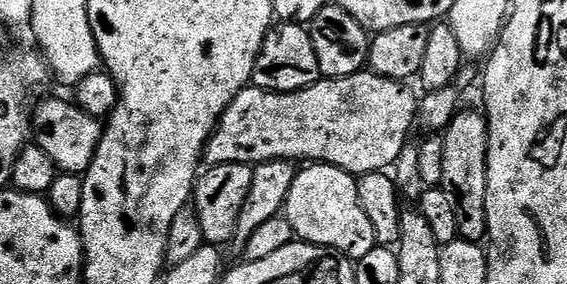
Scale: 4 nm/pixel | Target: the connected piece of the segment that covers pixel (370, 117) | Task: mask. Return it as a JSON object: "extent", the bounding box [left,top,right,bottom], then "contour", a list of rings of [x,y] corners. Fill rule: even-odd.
{"extent":[203,69,417,176],"contour":[[[365,69],[359,71],[356,75],[350,77],[342,77],[341,79],[325,79],[321,78],[320,82],[310,85],[301,91],[264,91],[261,87],[253,87],[251,85],[239,91],[234,97],[234,101],[224,111],[224,115],[216,124],[216,130],[208,139],[208,145],[204,148],[203,162],[208,167],[220,167],[224,163],[246,163],[249,165],[259,165],[261,163],[269,163],[275,159],[286,159],[289,161],[297,161],[296,159],[305,159],[305,164],[329,163],[338,169],[350,172],[351,175],[361,176],[369,175],[375,171],[387,172],[389,168],[395,164],[397,157],[402,153],[402,149],[409,143],[410,136],[413,133],[414,124],[417,122],[417,96],[412,96],[407,91],[405,84],[399,79],[387,79],[381,75],[374,75],[371,71]]]}

